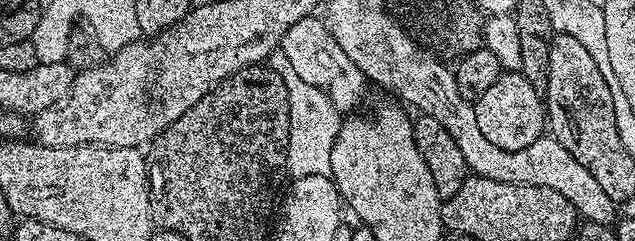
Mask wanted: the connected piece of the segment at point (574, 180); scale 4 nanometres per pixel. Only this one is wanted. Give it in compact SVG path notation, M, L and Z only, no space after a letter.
M544 137L533 141L533 145L525 149L498 152L497 158L501 166L511 167L511 182L557 189L557 193L570 201L586 222L608 225L616 222L617 204L606 195L605 189L601 189L601 184L593 177L593 173L589 173L589 169L585 169L585 165L573 158L569 149L565 149L565 145L561 145L555 138Z

